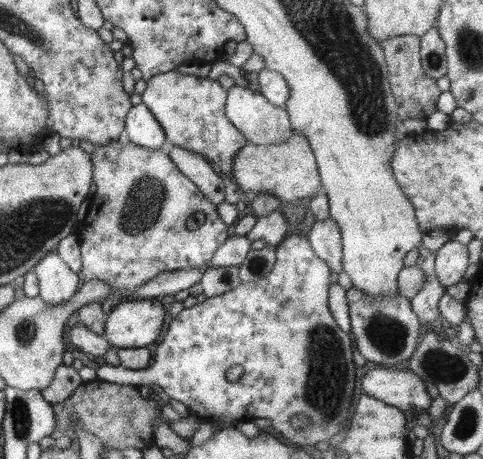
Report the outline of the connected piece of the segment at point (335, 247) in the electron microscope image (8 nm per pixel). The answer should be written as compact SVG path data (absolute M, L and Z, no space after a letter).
M332 219L314 222L308 238L312 250L328 265L331 272L340 273L342 267L342 241L340 227Z

